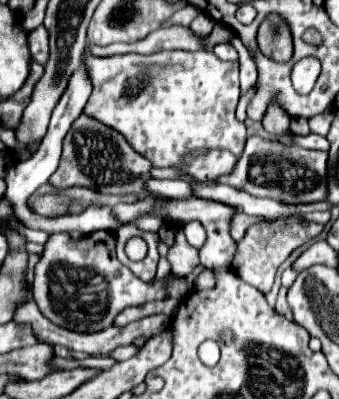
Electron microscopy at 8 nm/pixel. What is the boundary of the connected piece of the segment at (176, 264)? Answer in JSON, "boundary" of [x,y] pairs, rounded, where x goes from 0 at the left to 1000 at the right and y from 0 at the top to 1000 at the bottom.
{"boundary":[[[501,561],[501,566],[513,576],[513,612],[501,617],[490,647],[519,692],[549,692],[584,662],[584,627],[549,607],[543,576],[537,576],[543,561]]]}

